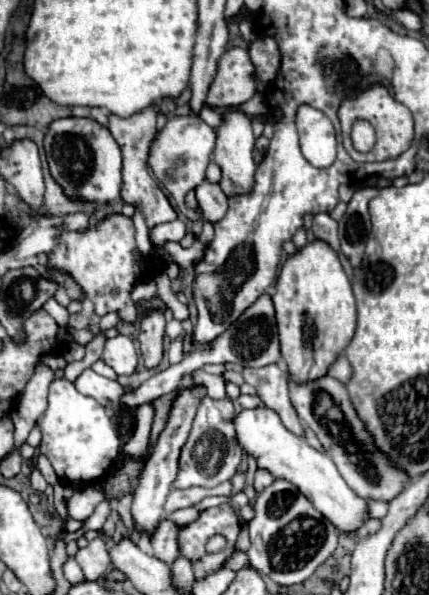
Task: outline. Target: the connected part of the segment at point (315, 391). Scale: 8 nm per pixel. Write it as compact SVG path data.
M322 376L310 382L294 382L288 378L290 400L300 420L318 436L328 456L338 466L346 484L362 498L390 502L402 492L402 486L408 482L406 472L394 468L390 460L374 446L370 434L364 430L364 424L356 416L356 410L348 398L348 392L342 382L332 376Z

